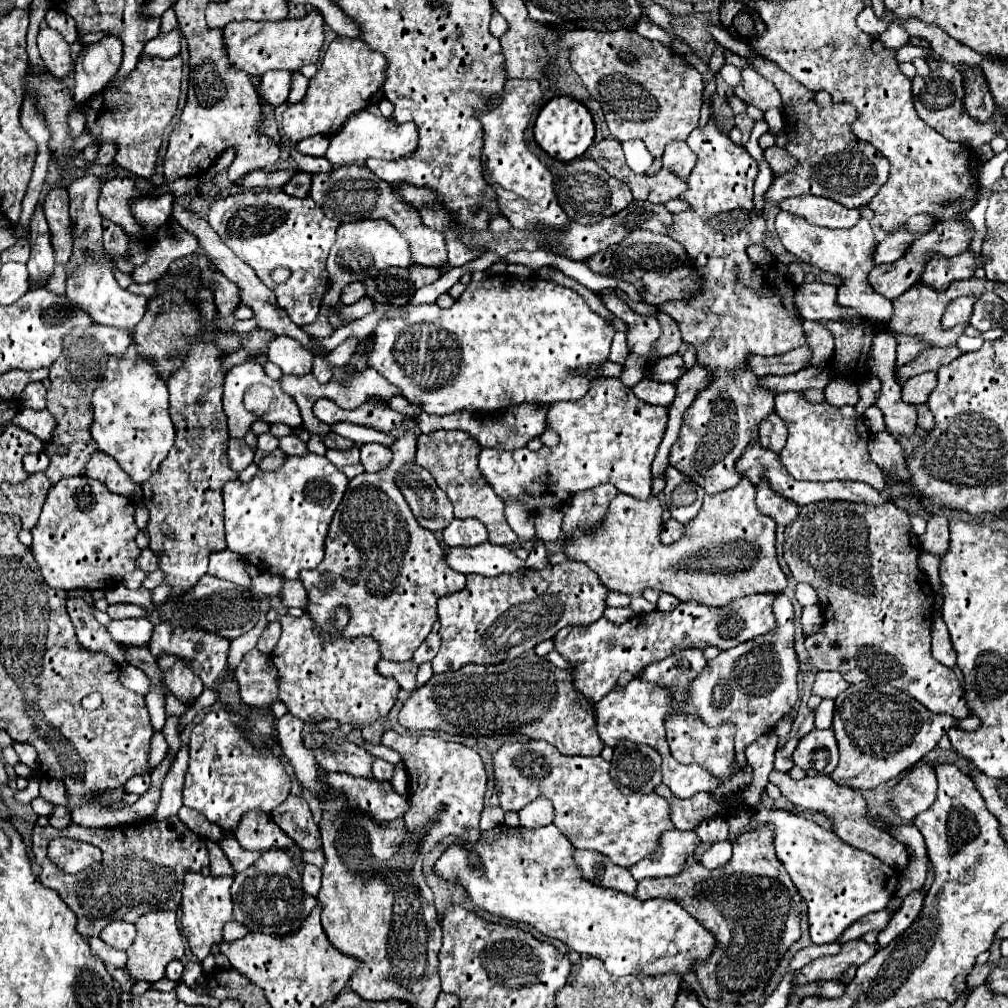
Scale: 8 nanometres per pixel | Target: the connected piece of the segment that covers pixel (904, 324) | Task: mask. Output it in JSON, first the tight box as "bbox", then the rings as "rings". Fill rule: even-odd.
{"bbox":[891,277,987,347],"rings":[[[979,277],[953,281],[945,291],[937,291],[931,285],[919,281],[893,301],[895,311],[893,311],[893,317],[891,317],[891,325],[893,325],[895,331],[909,333],[909,335],[921,335],[921,339],[929,339],[929,343],[933,343],[935,347],[953,347],[957,343],[957,339],[963,335],[965,325],[959,325],[959,327],[953,327],[953,329],[941,329],[941,325],[939,325],[941,315],[943,315],[945,307],[949,305],[949,301],[953,301],[961,295],[977,295],[981,291],[987,291],[987,279],[979,279]]]}

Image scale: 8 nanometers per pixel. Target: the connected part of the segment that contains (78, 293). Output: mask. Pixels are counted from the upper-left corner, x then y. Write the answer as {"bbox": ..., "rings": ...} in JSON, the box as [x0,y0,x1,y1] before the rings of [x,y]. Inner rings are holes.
{"bbox":[67,261,147,331],"rings":[[[109,261],[93,263],[89,267],[67,265],[67,297],[71,303],[77,303],[81,309],[85,309],[95,323],[127,331],[131,331],[147,311],[147,299],[143,295],[133,295],[119,287],[113,277],[113,263]]]}

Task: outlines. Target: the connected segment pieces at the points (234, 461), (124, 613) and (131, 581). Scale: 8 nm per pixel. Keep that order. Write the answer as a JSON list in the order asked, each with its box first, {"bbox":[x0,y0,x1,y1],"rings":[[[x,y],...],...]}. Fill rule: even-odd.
[{"bbox":[229,439,253,473],"rings":[[[229,439],[229,467],[235,473],[241,473],[249,463],[253,463],[253,451],[243,439]]]},{"bbox":[107,605,147,619],"rings":[[[109,605],[107,609],[111,619],[129,619],[129,617],[147,617],[147,611],[137,605]]]},{"bbox":[123,569,149,589],"rings":[[[135,569],[133,573],[125,575],[125,579],[123,579],[123,585],[125,585],[125,587],[129,587],[129,589],[139,589],[139,587],[141,587],[141,583],[145,581],[145,577],[147,577],[147,575],[149,575],[147,571]]]}]

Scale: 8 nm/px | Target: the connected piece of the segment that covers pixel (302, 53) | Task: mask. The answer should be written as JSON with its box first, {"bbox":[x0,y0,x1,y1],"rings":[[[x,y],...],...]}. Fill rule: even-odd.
{"bbox":[223,11,323,79],"rings":[[[321,11],[307,13],[301,21],[241,21],[229,23],[223,27],[223,43],[227,47],[227,57],[231,65],[239,71],[245,71],[249,77],[259,79],[265,71],[283,69],[283,71],[299,71],[307,63],[317,63],[321,45],[323,45],[323,15]]]}

